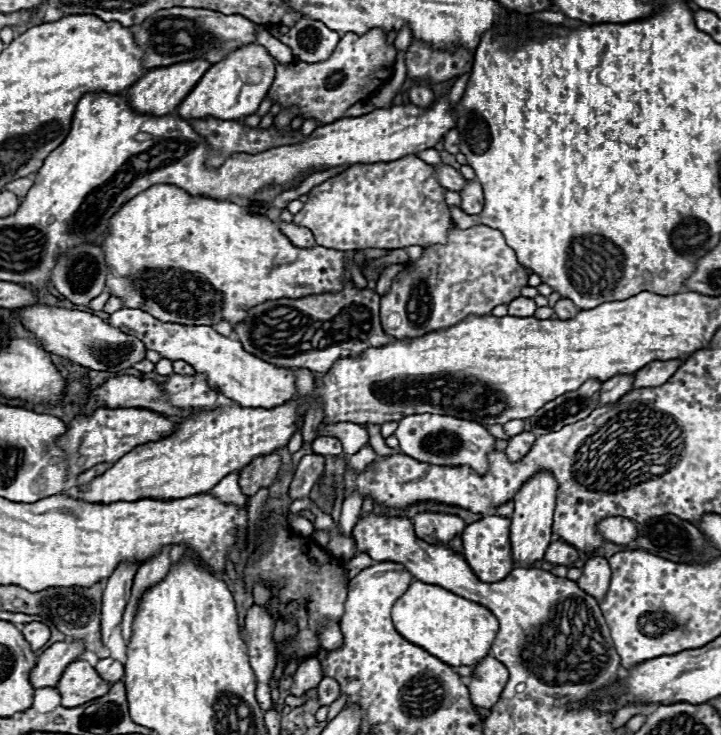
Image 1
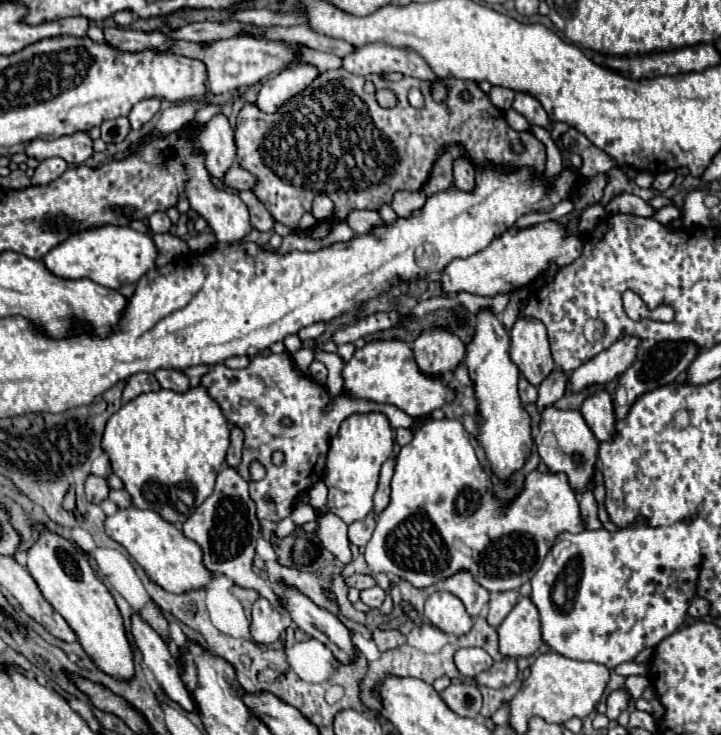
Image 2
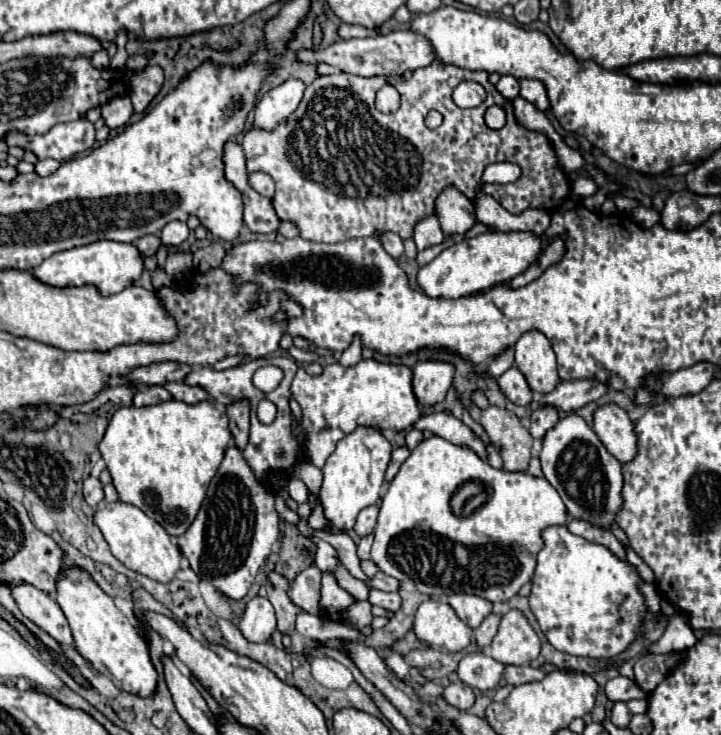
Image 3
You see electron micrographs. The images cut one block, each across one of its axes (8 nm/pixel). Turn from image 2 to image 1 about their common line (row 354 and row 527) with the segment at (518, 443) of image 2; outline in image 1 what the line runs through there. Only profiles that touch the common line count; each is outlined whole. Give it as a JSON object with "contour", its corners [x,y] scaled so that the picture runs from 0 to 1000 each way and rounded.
{"contour":[[[671,702],[669,707],[655,710],[644,718],[641,737],[644,737],[644,759],[669,792],[693,792],[710,778],[713,762],[707,746],[707,705]]]}

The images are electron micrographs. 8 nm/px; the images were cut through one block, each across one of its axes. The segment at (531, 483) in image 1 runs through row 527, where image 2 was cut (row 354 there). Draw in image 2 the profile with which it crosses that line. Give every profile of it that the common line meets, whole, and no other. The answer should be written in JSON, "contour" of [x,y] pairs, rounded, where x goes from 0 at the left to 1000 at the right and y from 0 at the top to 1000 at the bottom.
{"contour":[[[721,433],[707,460],[707,484],[713,495],[738,525],[749,525],[771,501],[755,441],[743,433]]]}

